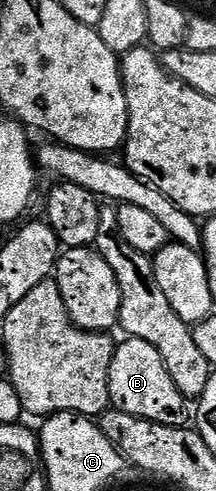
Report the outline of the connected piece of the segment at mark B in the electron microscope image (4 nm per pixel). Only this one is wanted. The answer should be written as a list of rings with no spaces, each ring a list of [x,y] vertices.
[[[124,337],[122,341],[116,345],[115,355],[109,364],[111,406],[121,412],[129,412],[129,416],[134,418],[149,420],[162,426],[187,426],[189,422],[188,399],[183,398],[181,392],[177,392],[177,384],[173,384],[173,376],[169,376],[169,368],[165,368],[165,360],[161,360],[161,352],[157,352],[153,344],[145,344],[145,340]]]

